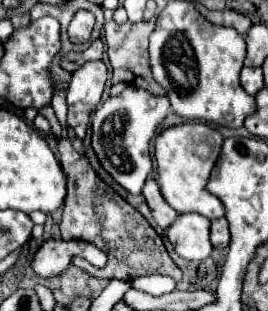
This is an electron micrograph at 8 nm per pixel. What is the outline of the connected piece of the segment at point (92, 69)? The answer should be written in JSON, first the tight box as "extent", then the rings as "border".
{"extent":[67,60,107,140],"border":[[[89,60],[85,62],[85,66],[81,66],[71,74],[67,90],[67,106],[69,106],[67,124],[71,130],[75,130],[75,136],[79,140],[83,140],[87,134],[89,118],[101,100],[105,80],[107,80],[107,66],[103,60]]]}

